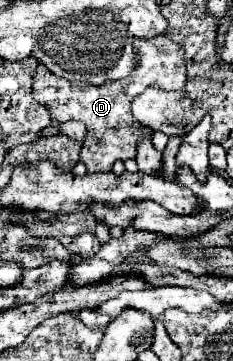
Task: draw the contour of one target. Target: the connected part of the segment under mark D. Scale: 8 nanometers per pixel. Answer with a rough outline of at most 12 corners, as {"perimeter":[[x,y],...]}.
{"perimeter":[[141,42],[135,70],[103,86],[37,66],[33,96],[57,122],[87,126],[81,162],[135,158],[131,100],[181,90],[183,48]]}

